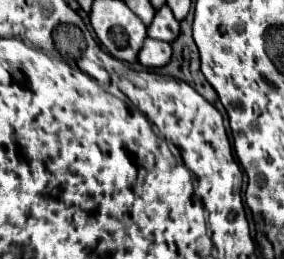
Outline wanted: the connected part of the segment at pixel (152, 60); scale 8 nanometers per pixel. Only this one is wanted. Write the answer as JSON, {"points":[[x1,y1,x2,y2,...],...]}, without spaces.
{"points":[[146,39,142,51,138,53,138,61,144,67,164,67,172,57,172,45,166,41,156,41,156,39]]}

